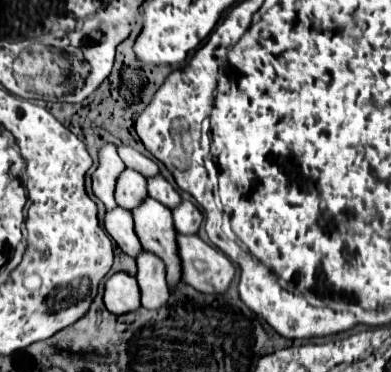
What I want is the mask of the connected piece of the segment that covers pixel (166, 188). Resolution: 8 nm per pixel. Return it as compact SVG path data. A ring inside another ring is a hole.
M157 173L157 177L149 177L147 179L147 191L149 191L151 197L155 197L157 201L161 201L169 209L173 209L175 205L179 205L179 201L181 201L177 189L161 173Z

